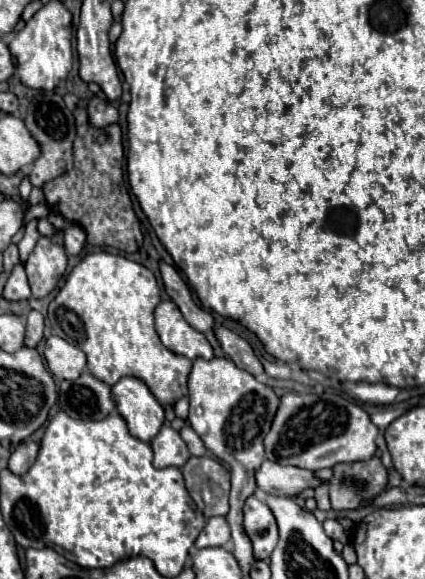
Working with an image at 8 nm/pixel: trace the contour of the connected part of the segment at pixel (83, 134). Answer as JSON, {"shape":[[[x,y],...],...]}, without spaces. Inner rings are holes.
{"shape":[[[84,107],[74,109],[76,119],[76,139],[74,139],[74,169],[48,181],[44,189],[46,203],[52,213],[62,215],[66,221],[80,225],[86,231],[86,247],[114,247],[126,253],[136,253],[140,249],[140,223],[134,215],[132,203],[122,203],[120,185],[122,179],[122,131],[120,127],[108,125],[96,129],[88,123],[88,113]]]}

